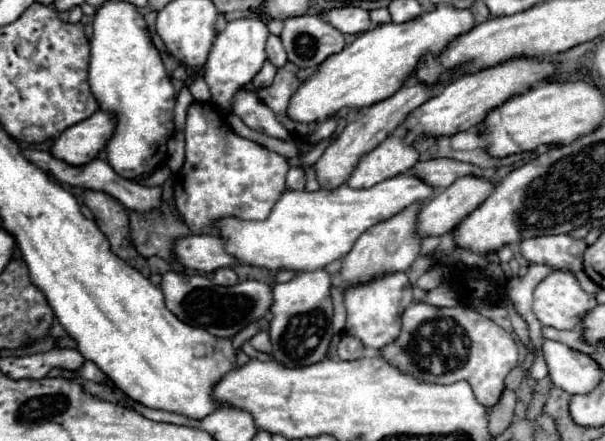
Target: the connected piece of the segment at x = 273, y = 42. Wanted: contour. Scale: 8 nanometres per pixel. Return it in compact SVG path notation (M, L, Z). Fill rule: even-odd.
M269 35L265 51L267 51L267 59L269 59L277 69L287 63L287 55L285 55L285 51L283 51L283 45L281 45L281 39L279 39L279 37Z

